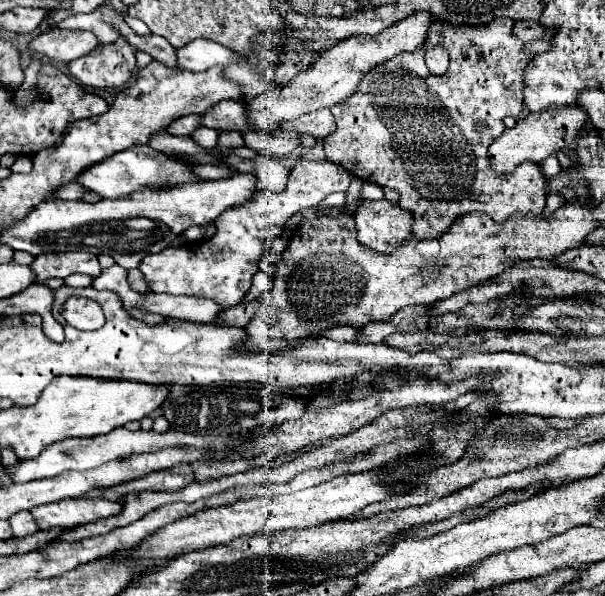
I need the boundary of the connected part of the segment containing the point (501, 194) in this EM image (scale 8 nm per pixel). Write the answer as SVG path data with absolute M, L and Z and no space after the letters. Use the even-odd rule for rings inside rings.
M495 18L487 26L451 28L447 24L435 24L435 36L441 38L443 48L447 50L451 64L447 74L433 76L423 56L423 50L415 50L409 54L401 54L385 66L377 66L377 70L369 72L369 78L357 88L353 98L341 102L341 106L333 106L333 116L337 122L337 130L325 138L325 156L329 162L345 166L351 174L375 182L379 186L391 186L391 190L399 192L399 206L413 212L412 237L417 240L431 240L439 236L439 232L449 230L451 222L471 210L488 212L493 220L501 223L513 212L521 214L541 214L545 208L547 194L547 178L541 174L535 162L525 162L513 170L513 174L493 174L489 166L487 148L489 144L501 136L503 118L519 116L523 112L523 66L529 62L531 54L523 52L523 42L515 40L511 34L513 20ZM441 166L445 170L445 184L439 182L443 176Z

